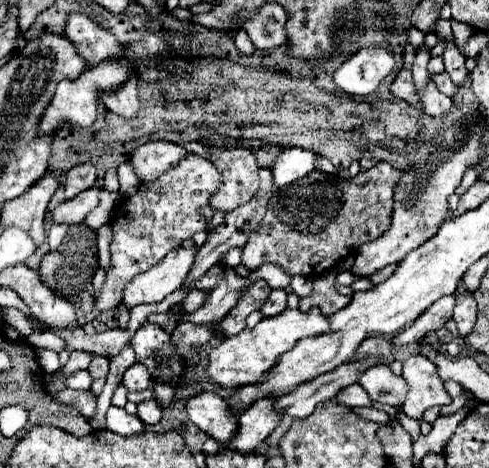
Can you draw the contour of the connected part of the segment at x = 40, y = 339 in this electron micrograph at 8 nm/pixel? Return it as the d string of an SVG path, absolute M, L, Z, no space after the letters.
M52 332L34 333L27 338L28 343L35 349L49 348L55 351L64 350L66 342Z

